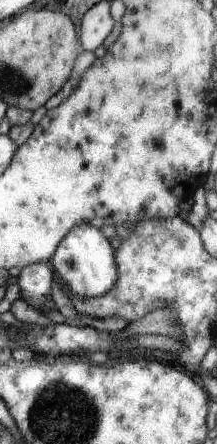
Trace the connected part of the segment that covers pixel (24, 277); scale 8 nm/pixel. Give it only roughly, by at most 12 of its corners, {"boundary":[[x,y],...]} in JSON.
{"boundary":[[49,262],[24,267],[20,298],[53,323],[85,327],[65,318],[51,294],[55,273]]}

